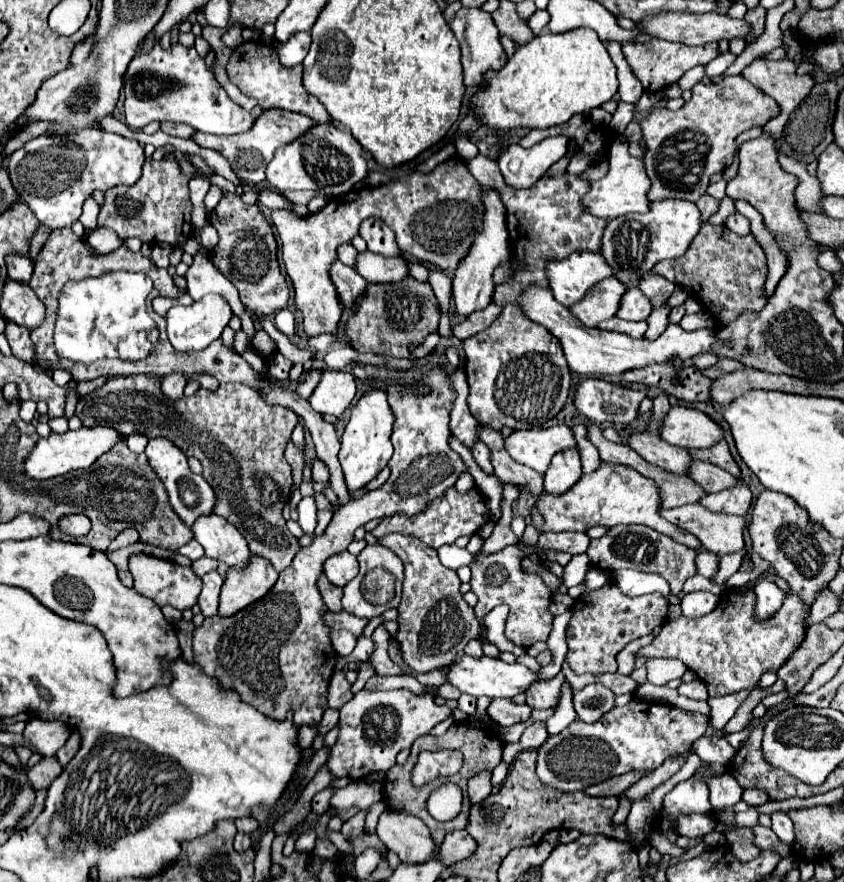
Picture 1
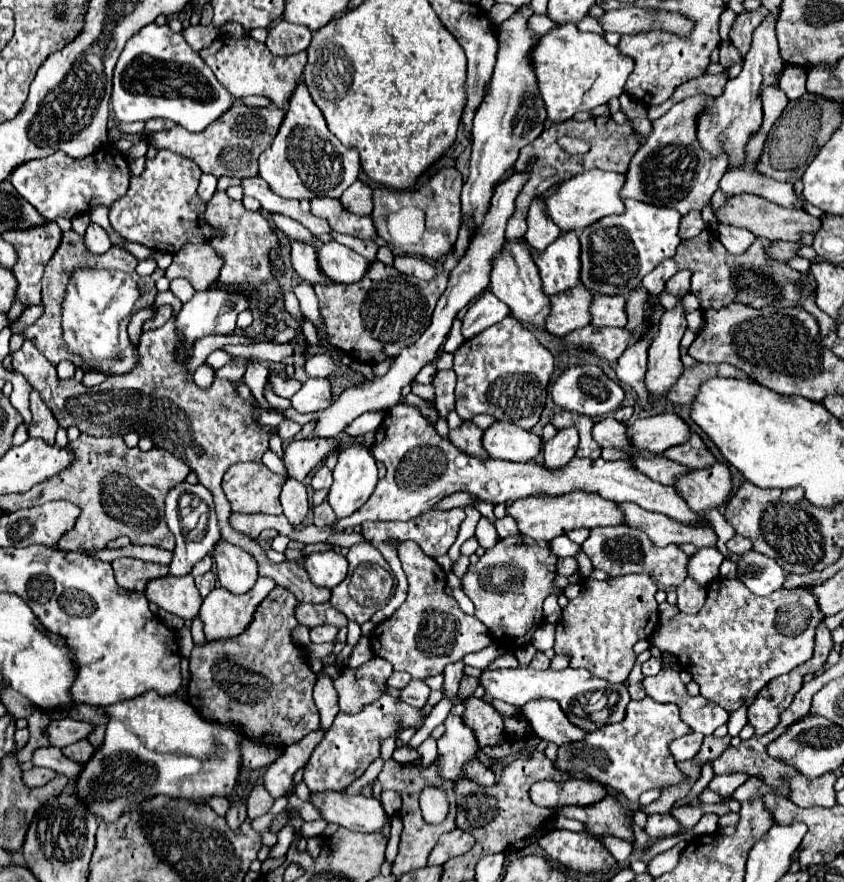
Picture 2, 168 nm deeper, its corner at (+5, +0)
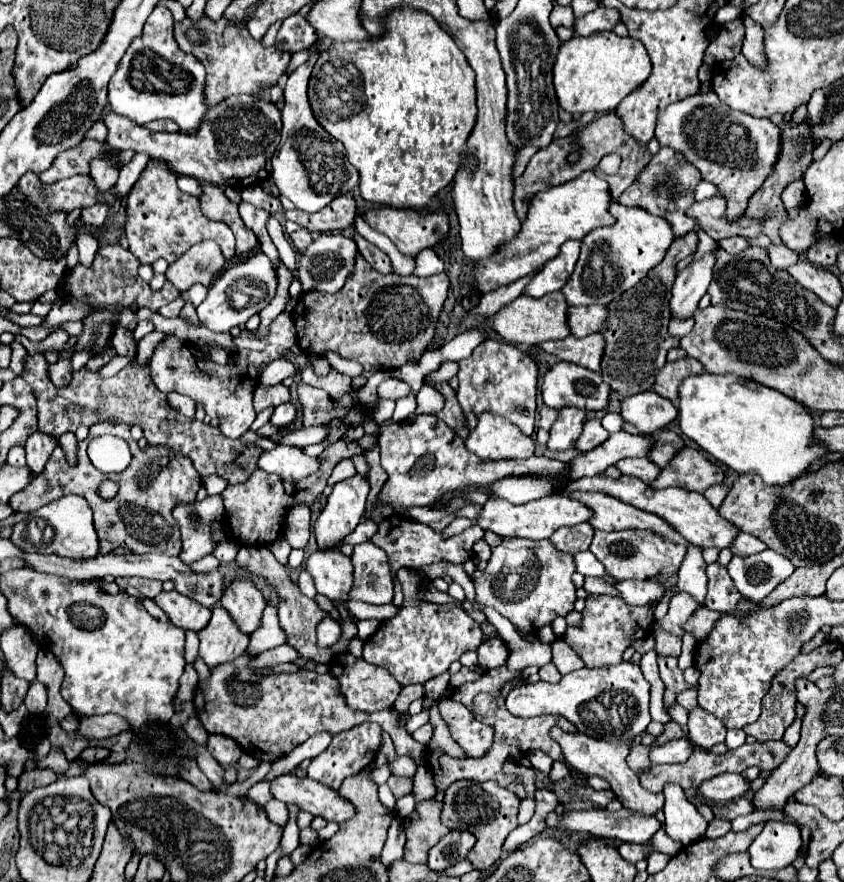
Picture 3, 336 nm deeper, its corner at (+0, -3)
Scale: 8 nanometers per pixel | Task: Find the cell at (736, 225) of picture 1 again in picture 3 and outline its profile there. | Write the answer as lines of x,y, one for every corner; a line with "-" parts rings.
731,236
731,238
723,238
721,242
721,248
725,250
725,252
729,252
729,254
739,254
739,252
743,252
749,244
747,244
747,240
745,238
741,238
741,236

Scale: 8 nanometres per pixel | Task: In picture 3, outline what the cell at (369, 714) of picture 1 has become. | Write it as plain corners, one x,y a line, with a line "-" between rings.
363,722
347,732
333,736
327,750
311,760
311,764
307,768
307,776
317,782
323,782
331,790
339,790
339,786
343,784
343,780
347,776
359,774
363,768
367,768
375,760
375,754
379,752
379,736
381,736
381,726
373,724
373,722

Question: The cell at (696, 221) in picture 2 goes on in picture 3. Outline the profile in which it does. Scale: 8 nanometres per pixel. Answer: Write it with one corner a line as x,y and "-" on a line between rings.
689,232
685,238
679,238
667,250
667,256
657,264
635,288
623,292
619,300
611,300
607,304
607,324
599,330
605,338
605,352
601,364
601,376
611,386
613,392
619,392
623,398
651,390
659,368
665,364
667,350
677,346
675,340
667,332
669,324
669,300
671,300
671,286
675,280
675,266
679,260
695,252
697,248
697,232

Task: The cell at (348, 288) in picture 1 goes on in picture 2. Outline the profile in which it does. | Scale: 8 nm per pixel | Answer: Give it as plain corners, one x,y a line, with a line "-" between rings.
292,241
292,267
300,275
300,279
310,285
332,285
332,281
326,279
322,269
318,269
316,249
306,243

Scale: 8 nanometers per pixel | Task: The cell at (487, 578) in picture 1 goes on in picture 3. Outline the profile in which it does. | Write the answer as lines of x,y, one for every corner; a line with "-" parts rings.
507,538
493,548
487,568
473,574
477,604
495,608
509,618
523,634
537,634
541,626
551,624
557,616
567,616
575,604
575,586
571,576
575,560
551,546
549,540

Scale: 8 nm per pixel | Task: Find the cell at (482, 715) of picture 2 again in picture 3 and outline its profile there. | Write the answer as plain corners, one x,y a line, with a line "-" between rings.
445,698
437,706
451,732
451,738
463,748
463,752
473,758
485,756
493,742
493,730
487,724
477,722
461,702

